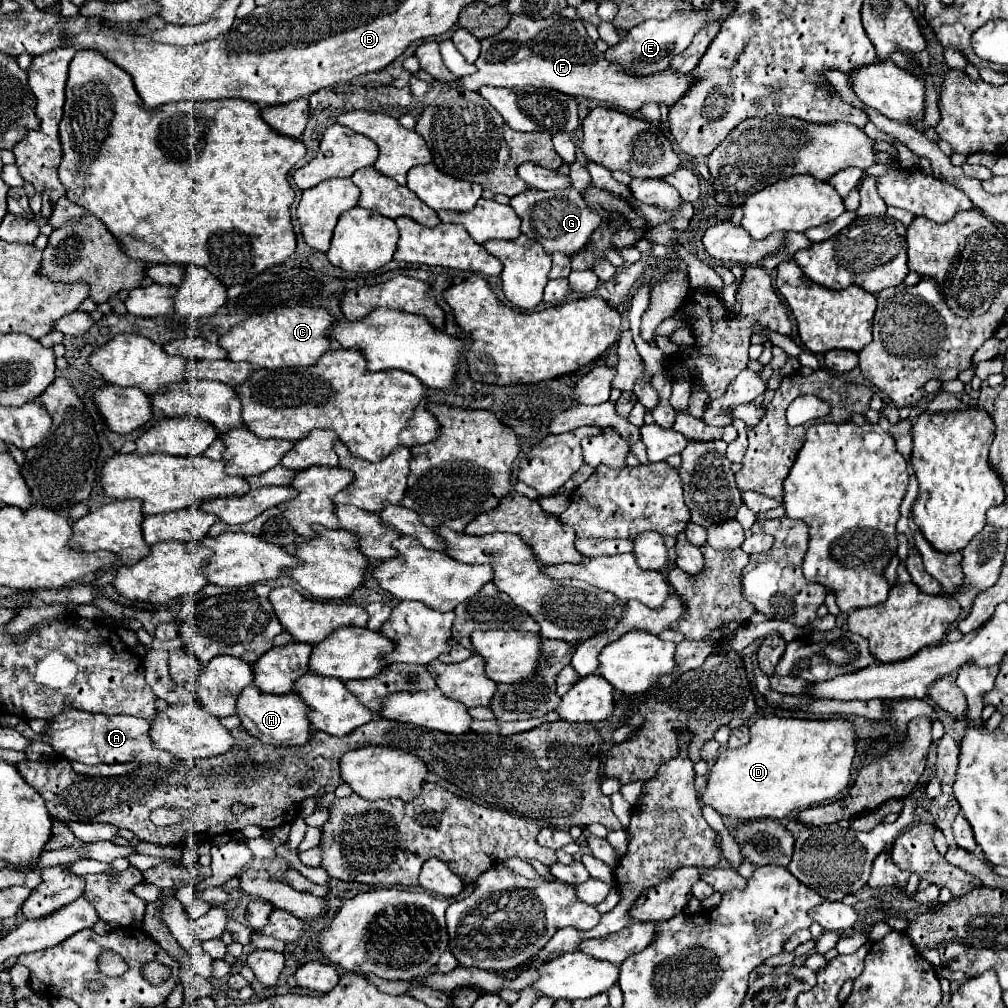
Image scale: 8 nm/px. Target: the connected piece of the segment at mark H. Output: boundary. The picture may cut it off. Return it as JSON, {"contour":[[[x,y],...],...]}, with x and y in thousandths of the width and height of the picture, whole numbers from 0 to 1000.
{"contour":[[[247,679],[235,692],[235,710],[239,714],[239,722],[249,730],[257,732],[267,740],[295,740],[303,738],[307,732],[307,714],[303,714],[303,698],[293,687],[287,688],[259,688],[255,681]]]}

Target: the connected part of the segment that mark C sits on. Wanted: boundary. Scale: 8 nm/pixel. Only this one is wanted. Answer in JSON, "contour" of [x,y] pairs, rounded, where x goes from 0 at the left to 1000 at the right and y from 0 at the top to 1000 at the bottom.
{"contour":[[[275,306],[265,312],[249,313],[247,317],[231,323],[217,335],[217,343],[225,347],[225,355],[231,359],[249,359],[257,365],[281,365],[281,363],[311,363],[318,351],[322,351],[330,339],[324,333],[326,323],[332,319],[322,306]]]}

